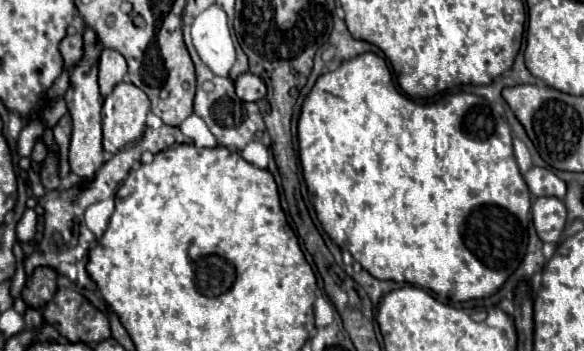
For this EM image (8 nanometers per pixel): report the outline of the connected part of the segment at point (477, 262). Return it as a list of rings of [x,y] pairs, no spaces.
[[[366,52],[352,60],[342,62],[336,70],[326,72],[318,78],[318,82],[314,84],[312,92],[308,94],[302,106],[302,114],[298,120],[298,140],[300,140],[300,162],[304,168],[304,182],[308,186],[310,202],[316,210],[322,228],[340,248],[348,250],[352,258],[374,278],[392,280],[400,284],[408,282],[432,290],[444,302],[464,302],[496,294],[502,288],[502,284],[514,274],[514,270],[522,264],[528,244],[526,230],[530,222],[530,190],[516,166],[516,158],[512,152],[512,130],[484,98],[468,92],[458,92],[428,104],[414,102],[398,89],[386,62],[380,56]]]

